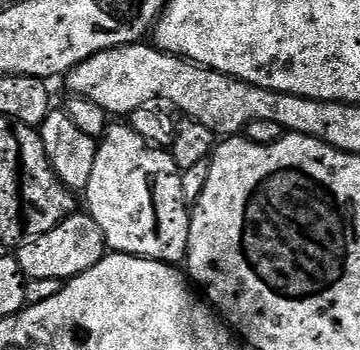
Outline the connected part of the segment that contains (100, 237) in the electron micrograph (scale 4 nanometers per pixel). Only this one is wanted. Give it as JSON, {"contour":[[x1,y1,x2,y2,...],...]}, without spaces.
{"contour":[[75,214,62,220,48,234,40,234,27,240,17,249,16,255,20,262,20,270,24,270,27,281,60,280,68,281,73,276,86,272,96,262,107,255,106,239,89,214]]}

